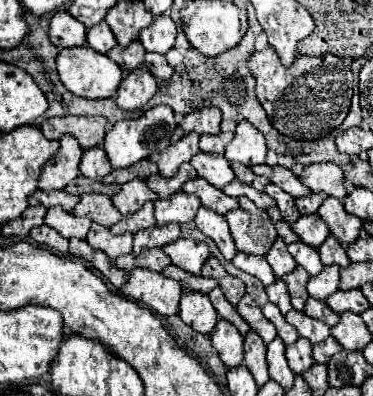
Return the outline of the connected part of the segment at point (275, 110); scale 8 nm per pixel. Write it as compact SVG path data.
M269 46L267 50L253 52L247 66L257 80L257 98L275 130L297 140L317 140L329 134L329 130L323 130L323 124L335 128L345 120L353 96L353 74L341 58L333 54L313 58L297 56L297 60L285 68L277 52Z

